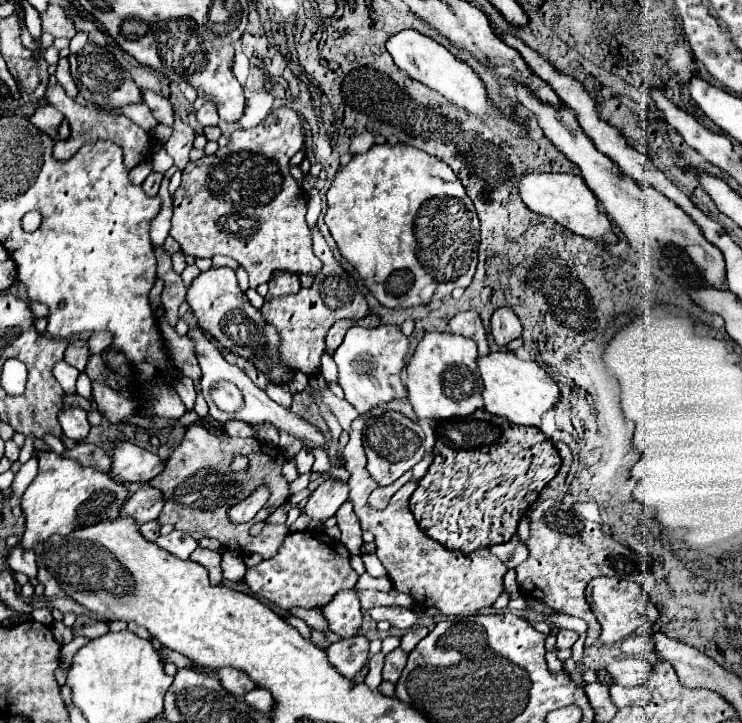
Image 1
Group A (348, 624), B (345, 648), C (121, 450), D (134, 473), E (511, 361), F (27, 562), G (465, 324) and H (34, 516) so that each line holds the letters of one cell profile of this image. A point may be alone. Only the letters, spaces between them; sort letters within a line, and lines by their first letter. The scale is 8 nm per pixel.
A
B
C D
E
F
G
H

